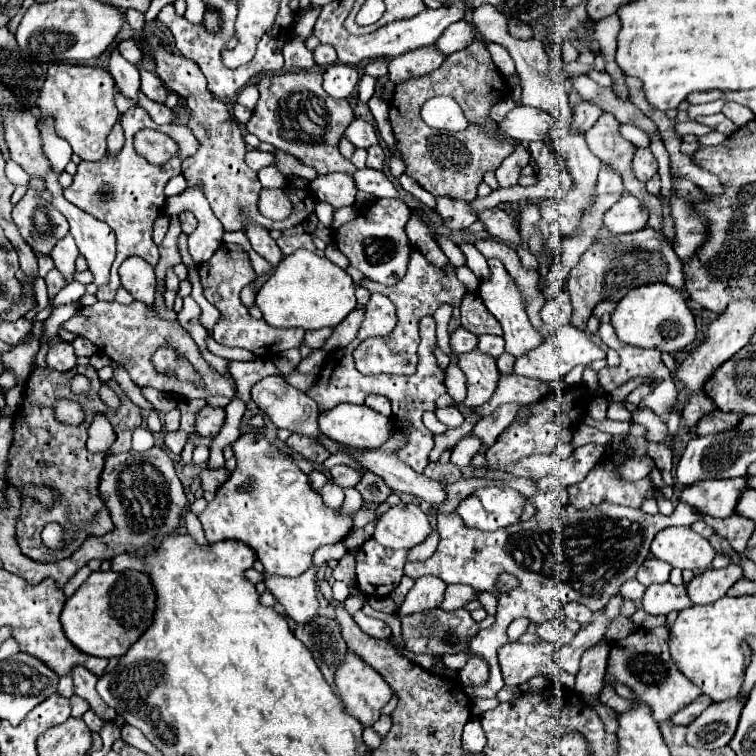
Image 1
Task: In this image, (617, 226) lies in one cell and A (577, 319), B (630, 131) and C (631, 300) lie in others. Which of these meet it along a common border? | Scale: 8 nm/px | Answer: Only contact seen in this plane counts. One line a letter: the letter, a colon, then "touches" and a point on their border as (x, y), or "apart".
A: touches (631, 232)
B: apart
C: apart

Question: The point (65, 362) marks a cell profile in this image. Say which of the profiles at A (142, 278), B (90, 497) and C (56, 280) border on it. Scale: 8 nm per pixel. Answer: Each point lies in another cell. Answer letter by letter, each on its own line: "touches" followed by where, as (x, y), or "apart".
A: apart
B: touches (60, 370)
C: apart

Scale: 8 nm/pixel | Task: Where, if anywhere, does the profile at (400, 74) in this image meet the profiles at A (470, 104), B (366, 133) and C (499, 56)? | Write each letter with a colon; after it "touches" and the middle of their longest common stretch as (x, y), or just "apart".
A: touches (421, 76)
B: apart
C: apart

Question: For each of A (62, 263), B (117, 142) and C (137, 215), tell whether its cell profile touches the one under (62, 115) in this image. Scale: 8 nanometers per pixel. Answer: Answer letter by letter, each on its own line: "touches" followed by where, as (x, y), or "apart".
A: apart
B: touches (108, 135)
C: touches (93, 160)

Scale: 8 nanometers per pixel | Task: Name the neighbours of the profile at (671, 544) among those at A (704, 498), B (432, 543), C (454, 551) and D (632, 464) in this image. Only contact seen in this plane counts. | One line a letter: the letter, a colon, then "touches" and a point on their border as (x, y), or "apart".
A: apart
B: apart
C: touches (664, 529)
D: apart

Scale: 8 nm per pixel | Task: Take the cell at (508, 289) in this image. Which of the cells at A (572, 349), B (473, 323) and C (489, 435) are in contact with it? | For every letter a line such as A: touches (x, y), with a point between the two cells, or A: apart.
A: touches (531, 349)
B: touches (490, 313)
C: apart

